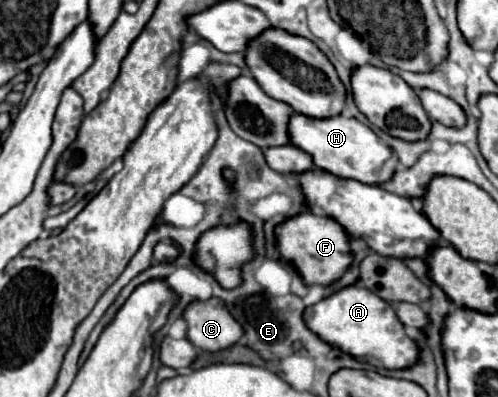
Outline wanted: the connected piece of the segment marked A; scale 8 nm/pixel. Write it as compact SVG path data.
M347 286L319 304L305 308L303 316L307 328L321 340L353 358L365 358L371 366L387 370L411 368L411 364L415 364L415 356L419 356L419 346L405 334L405 328L395 316L393 306L367 288Z

